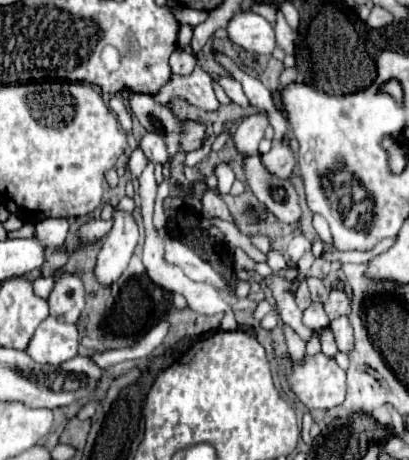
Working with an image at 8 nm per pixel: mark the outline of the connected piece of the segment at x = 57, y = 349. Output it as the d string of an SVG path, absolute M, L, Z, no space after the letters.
M47 317L33 335L27 353L37 363L59 365L67 359L73 359L79 349L79 333L77 327L71 323L61 323L55 317Z

